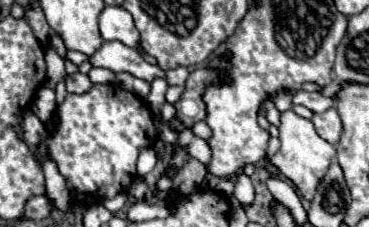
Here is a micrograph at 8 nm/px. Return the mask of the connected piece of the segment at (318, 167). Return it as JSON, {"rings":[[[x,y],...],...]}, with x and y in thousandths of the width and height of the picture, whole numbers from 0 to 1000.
{"rings":[[[791,485],[764,493],[764,546],[759,546],[759,661],[732,687],[726,705],[780,784],[797,802],[808,855],[824,881],[846,881],[856,855],[856,828],[867,811],[867,793],[883,775],[905,687],[911,687],[911,652],[883,626],[878,608],[862,599],[862,581],[851,573],[851,546],[829,520],[813,520],[808,502],[797,502]]]}

